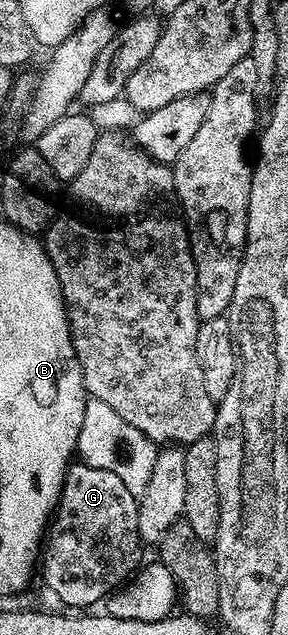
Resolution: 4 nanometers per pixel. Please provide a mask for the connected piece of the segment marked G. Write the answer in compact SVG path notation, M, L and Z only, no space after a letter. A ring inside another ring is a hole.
M75 463L68 468L63 480L63 493L49 522L39 560L40 578L43 577L50 591L67 604L64 606L87 609L93 607L89 605L100 604L138 570L143 548L137 531L138 510L138 500L113 472L84 463Z

